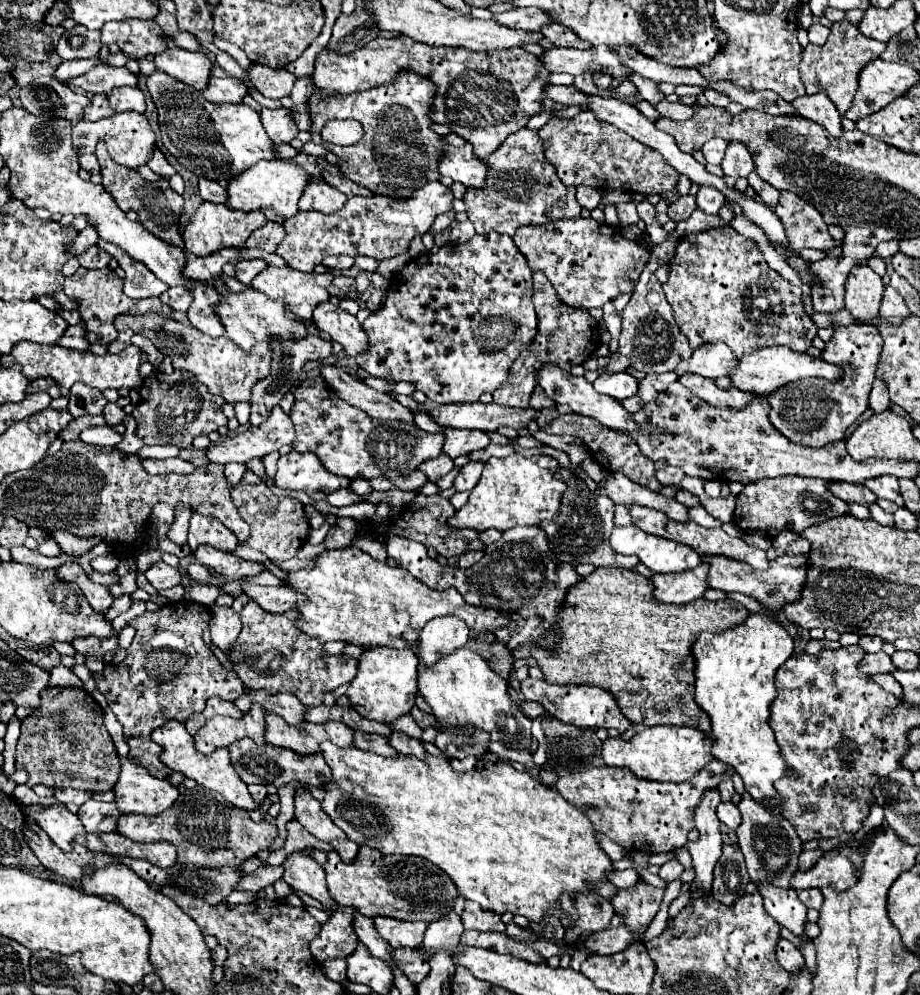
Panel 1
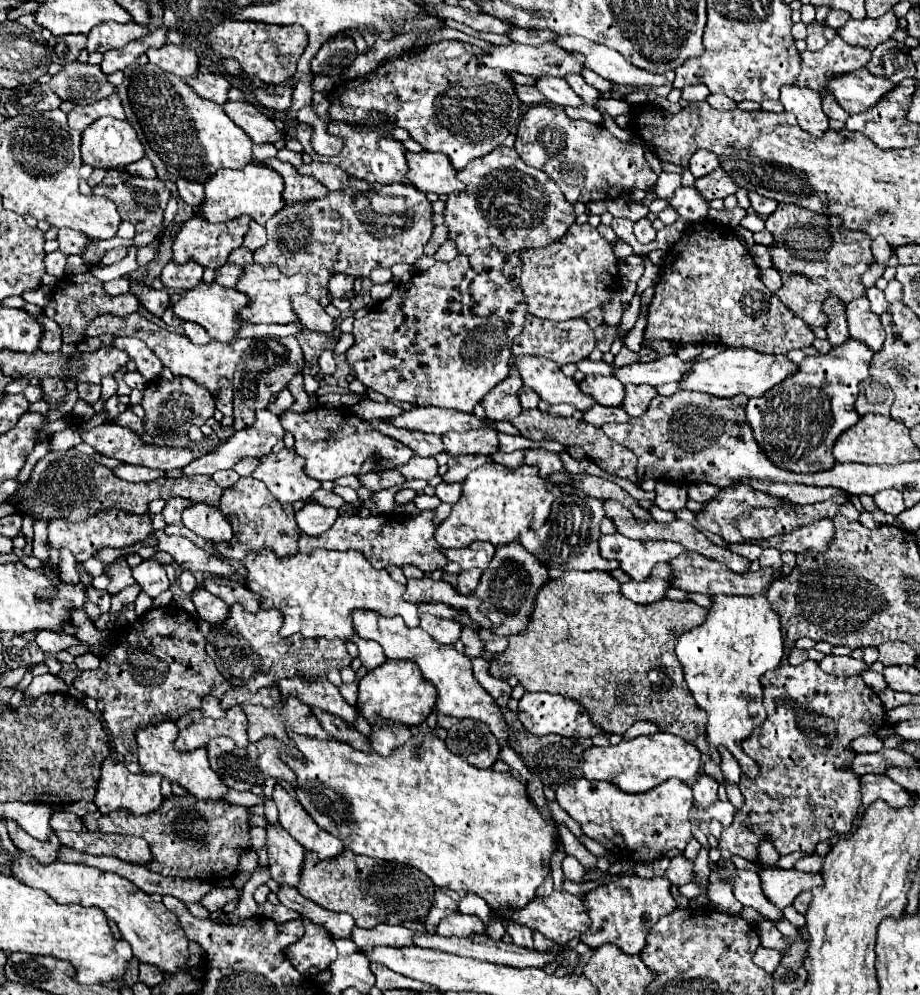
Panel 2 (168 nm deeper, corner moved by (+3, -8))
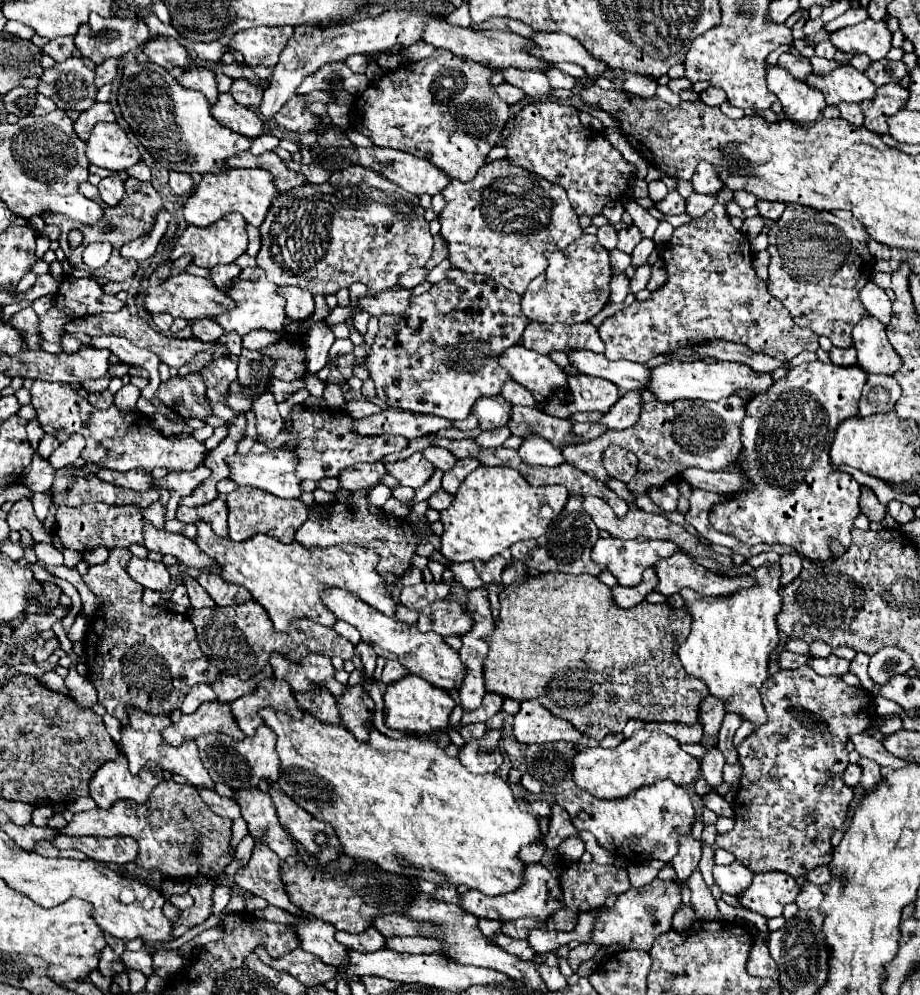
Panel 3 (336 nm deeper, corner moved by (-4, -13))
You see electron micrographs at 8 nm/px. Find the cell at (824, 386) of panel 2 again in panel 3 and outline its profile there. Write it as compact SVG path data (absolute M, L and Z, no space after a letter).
M813 361L813 363L803 363L803 365L799 365L799 367L795 367L795 369L791 369L791 371L789 371L789 375L785 375L785 377L783 377L783 379L779 379L779 381L777 381L777 383L773 383L773 387L769 387L769 391L765 391L765 395L755 395L755 397L753 397L753 399L751 399L751 401L749 401L749 403L747 403L747 413L745 413L745 419L743 419L743 423L741 423L741 445L743 445L743 447L741 447L741 463L739 463L739 473L741 473L741 475L745 475L745 479L749 479L749 485L751 485L751 487L747 487L747 489L743 489L743 491L739 491L739 493L733 493L733 495L729 495L729 499L727 499L727 501L725 501L725 503L717 503L717 505L715 505L715 507L711 507L711 509L709 509L709 521L711 521L711 525L713 525L713 527L715 527L715 529L717 529L717 531L721 531L721 533L727 533L727 535L733 535L733 537L735 537L735 539L739 539L739 541L741 541L741 543L747 543L747 545L754 545L754 546L755 546L755 547L756 547L756 553L757 553L757 546L758 546L758 549L761 549L761 547L764 547L764 546L765 546L765 545L766 545L766 546L769 546L769 545L773 545L773 543L781 543L781 545L789 545L789 547L793 547L793 549L795 549L795 551L799 551L799 553L801 553L801 557L805 557L805 559L809 559L809 561L817 561L817 563L823 563L823 561L829 561L829 559L833 559L833 551L831 551L831 541L837 541L837 543L841 543L841 545L843 545L843 547L845 547L845 549L847 549L847 547L849 547L849 543L851 543L851 529L853 529L853 521L855 521L855 517L857 517L857 515L859 515L859 505L857 505L857 503L859 503L859 483L857 483L857 481L855 481L855 479L853 479L853 477L851 477L851 475L847 475L847 473L841 473L841 471L835 471L835 469L833 469L833 467L831 467L831 463L829 463L829 447L831 447L831 443L833 443L833 435L835 435L835 429L837 429L837 423L841 423L841 421L845 421L845 419L849 419L849 417L857 417L857 415L859 415L859 411L857 411L857 403L859 403L859 397L861 397L861 389L863 389L863 385L865 385L865 379L867 379L867 373L865 373L865 371L861 371L861 369L859 369L859 367L857 367L857 365L853 365L853 367L833 367L833 365L831 365L831 363L829 363L829 365L825 365L825 363L821 363L821 361Z

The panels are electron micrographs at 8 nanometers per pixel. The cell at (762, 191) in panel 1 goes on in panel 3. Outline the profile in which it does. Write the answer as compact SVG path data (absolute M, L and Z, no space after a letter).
M757 201L757 209L759 209L761 217L777 221L781 217L781 213L785 211L785 203L779 203L779 201Z

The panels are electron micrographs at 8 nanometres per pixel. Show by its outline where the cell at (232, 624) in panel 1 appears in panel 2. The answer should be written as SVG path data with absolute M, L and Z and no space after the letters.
M204 588L196 590L196 594L192 596L192 602L194 602L194 606L196 606L200 618L206 620L210 626L218 626L218 624L222 624L222 622L228 618L230 606L228 606L224 600L212 596L212 594L210 594L208 590L204 590Z

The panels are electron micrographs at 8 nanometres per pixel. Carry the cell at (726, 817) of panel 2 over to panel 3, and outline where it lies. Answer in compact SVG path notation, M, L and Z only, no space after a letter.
M709 791L707 795L703 795L703 805L709 807L711 811L715 811L717 815L725 815L725 817L733 817L733 809L731 803L727 803L721 795L717 795L715 791Z

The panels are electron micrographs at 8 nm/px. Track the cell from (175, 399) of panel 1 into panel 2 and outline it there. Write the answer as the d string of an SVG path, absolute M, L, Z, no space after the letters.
M176 376L174 380L158 378L148 382L142 398L142 408L146 412L144 416L146 434L150 434L162 446L176 446L180 440L186 438L190 426L202 428L206 420L214 416L216 402L214 402L214 396L202 390L202 386L194 384L194 380Z

